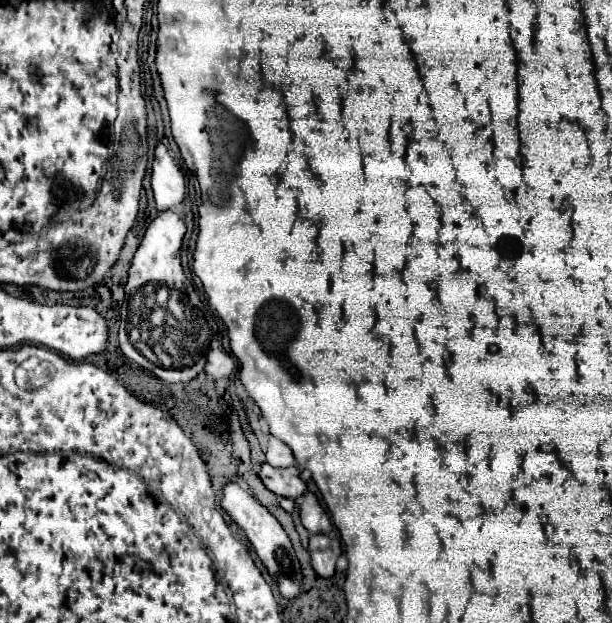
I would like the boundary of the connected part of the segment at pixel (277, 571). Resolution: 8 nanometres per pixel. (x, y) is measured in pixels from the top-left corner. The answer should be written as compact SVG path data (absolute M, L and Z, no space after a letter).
M237 483L225 485L221 503L223 503L223 509L231 515L231 519L235 523L239 523L239 527L247 533L247 537L249 537L253 549L257 551L261 563L265 565L265 569L271 575L271 579L277 583L277 589L279 589L281 597L297 599L303 593L301 565L299 565L299 559L297 559L297 555L293 551L293 545L291 545L287 533L279 525L279 521L261 503L257 503L249 493L245 493Z

